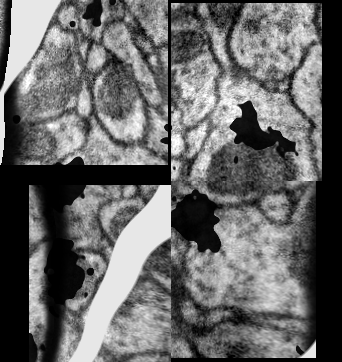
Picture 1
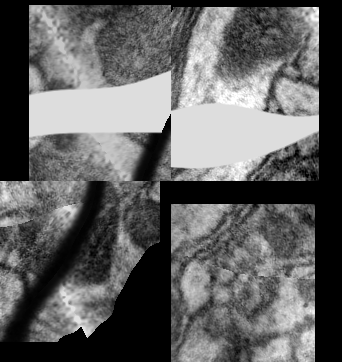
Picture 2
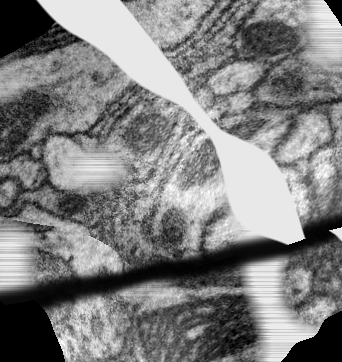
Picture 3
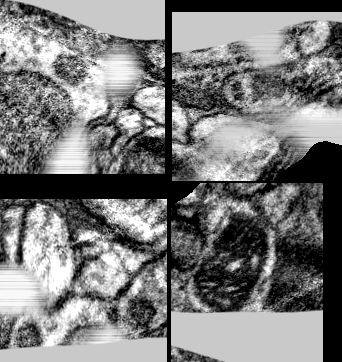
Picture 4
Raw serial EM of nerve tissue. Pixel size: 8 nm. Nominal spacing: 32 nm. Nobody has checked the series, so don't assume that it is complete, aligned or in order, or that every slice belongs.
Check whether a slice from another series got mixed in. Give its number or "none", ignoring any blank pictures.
1

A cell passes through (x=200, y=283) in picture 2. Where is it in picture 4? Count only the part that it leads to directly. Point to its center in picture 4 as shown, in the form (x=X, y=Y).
(x=314, y=40)

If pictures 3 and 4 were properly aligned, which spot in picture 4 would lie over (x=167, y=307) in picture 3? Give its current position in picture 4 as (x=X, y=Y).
(x=251, y=291)

